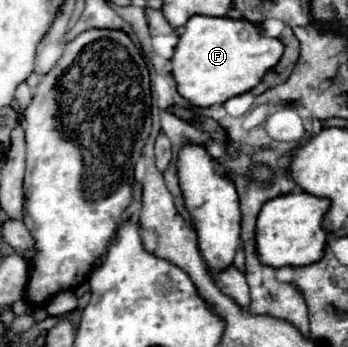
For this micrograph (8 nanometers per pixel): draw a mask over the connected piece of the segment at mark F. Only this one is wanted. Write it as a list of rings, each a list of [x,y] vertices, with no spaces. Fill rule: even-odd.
[[[191,16],[179,34],[179,42],[171,58],[171,74],[177,82],[179,94],[189,100],[191,106],[205,108],[249,92],[281,56],[283,44],[277,38],[265,38],[257,24],[225,16]]]

